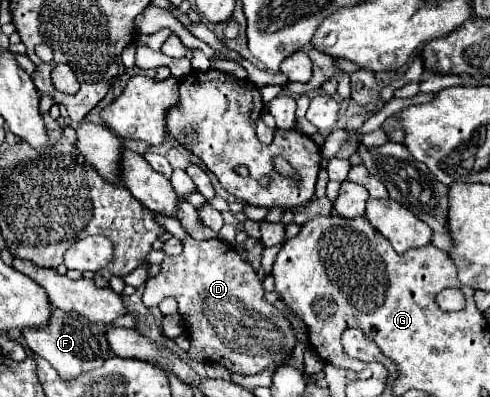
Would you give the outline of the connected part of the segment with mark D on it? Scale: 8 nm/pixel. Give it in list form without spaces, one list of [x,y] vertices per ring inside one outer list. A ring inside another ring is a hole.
[[[154,215],[164,229],[178,237],[184,251],[176,257],[166,257],[162,271],[148,279],[144,305],[158,305],[164,297],[176,297],[178,311],[190,333],[190,357],[198,361],[214,361],[230,373],[256,375],[264,369],[276,371],[286,363],[296,345],[296,335],[290,321],[274,305],[264,299],[264,285],[250,263],[242,261],[235,249],[220,239],[196,241],[186,233],[176,217]]]

